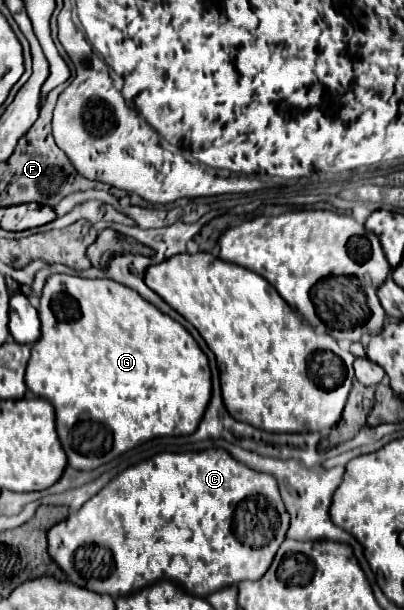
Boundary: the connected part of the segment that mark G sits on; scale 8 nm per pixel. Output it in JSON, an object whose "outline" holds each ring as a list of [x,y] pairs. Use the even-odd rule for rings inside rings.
{"outline":[[[50,275],[46,285],[44,285],[44,293],[40,297],[40,321],[42,321],[42,337],[32,345],[32,357],[28,361],[28,369],[26,369],[26,387],[42,399],[48,399],[54,407],[56,413],[56,431],[58,431],[58,439],[62,443],[62,449],[68,455],[68,465],[74,469],[96,469],[104,463],[110,463],[112,459],[120,457],[122,453],[126,453],[128,449],[134,449],[140,443],[146,443],[150,439],[156,437],[164,437],[164,435],[190,435],[196,431],[202,413],[210,401],[210,367],[208,367],[208,359],[206,355],[198,349],[196,341],[190,337],[190,333],[176,323],[174,319],[166,317],[162,311],[158,311],[154,305],[150,305],[146,299],[142,299],[134,289],[120,285],[116,281],[110,279],[84,279],[84,277],[74,277],[74,275]]]}

